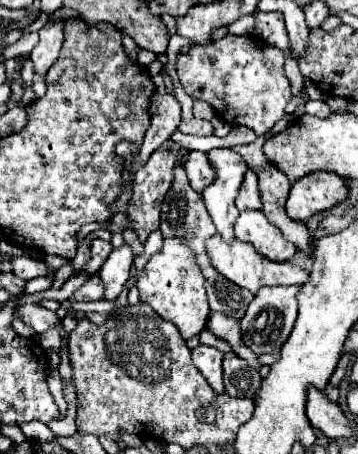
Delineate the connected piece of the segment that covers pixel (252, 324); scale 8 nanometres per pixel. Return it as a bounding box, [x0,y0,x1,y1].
[241,286,299,356]

